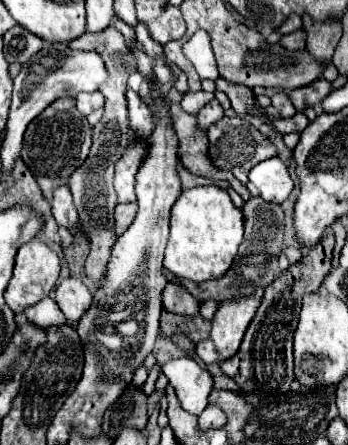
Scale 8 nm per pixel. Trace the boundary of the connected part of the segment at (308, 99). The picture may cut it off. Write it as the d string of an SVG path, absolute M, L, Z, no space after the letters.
M319 77L319 79L315 79L313 83L309 83L305 87L299 87L299 89L289 91L287 97L291 99L291 103L293 103L293 107L297 111L303 111L307 107L313 107L313 105L321 103L327 97L329 91L331 91L331 83L325 81L323 77Z

